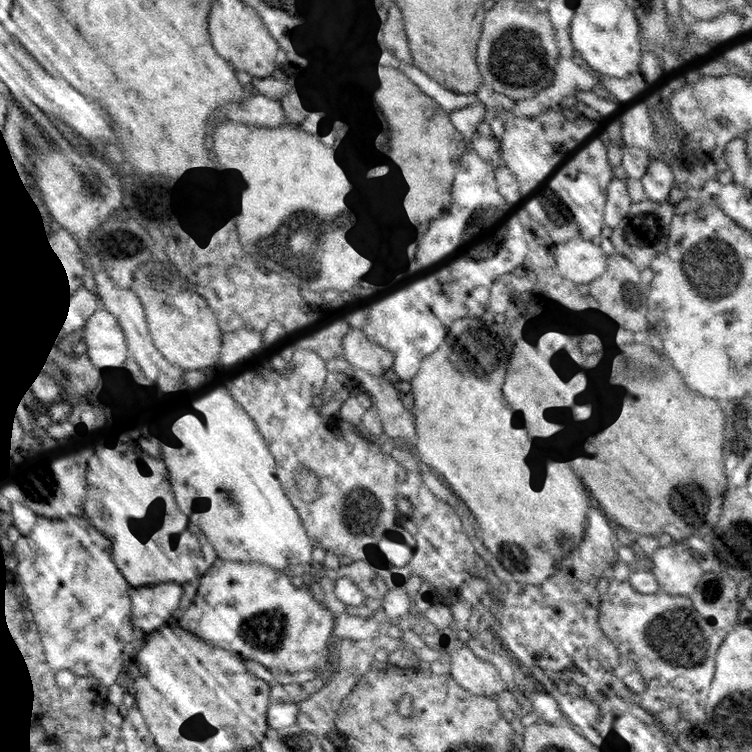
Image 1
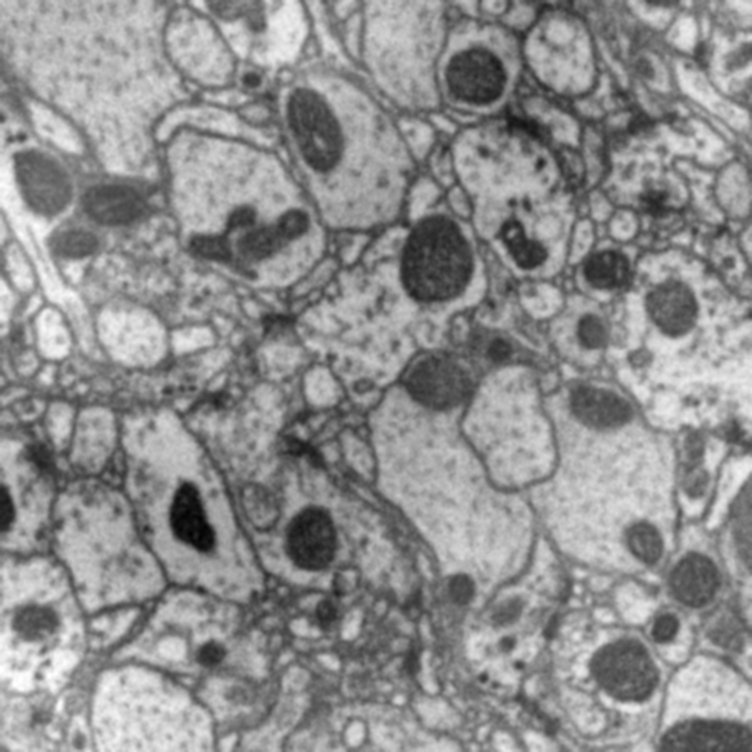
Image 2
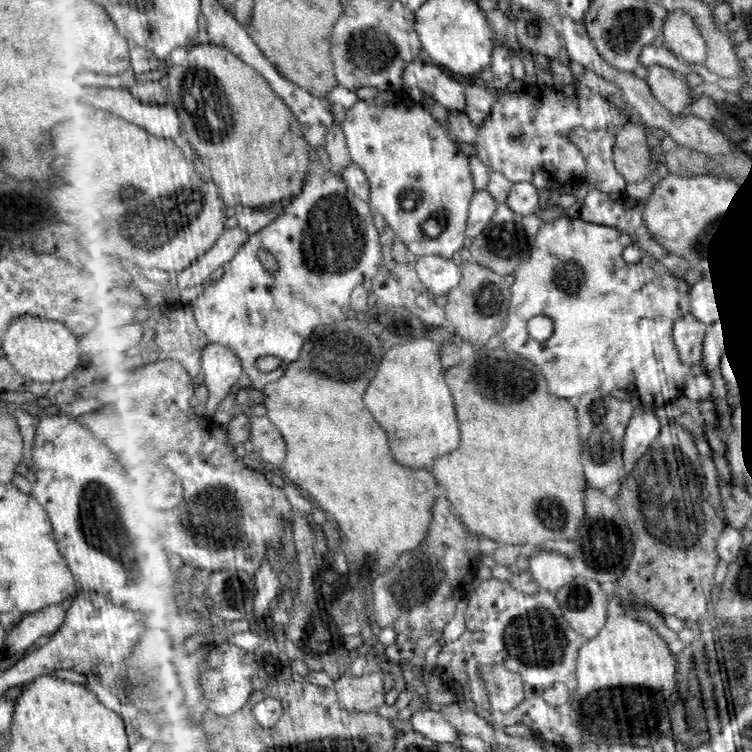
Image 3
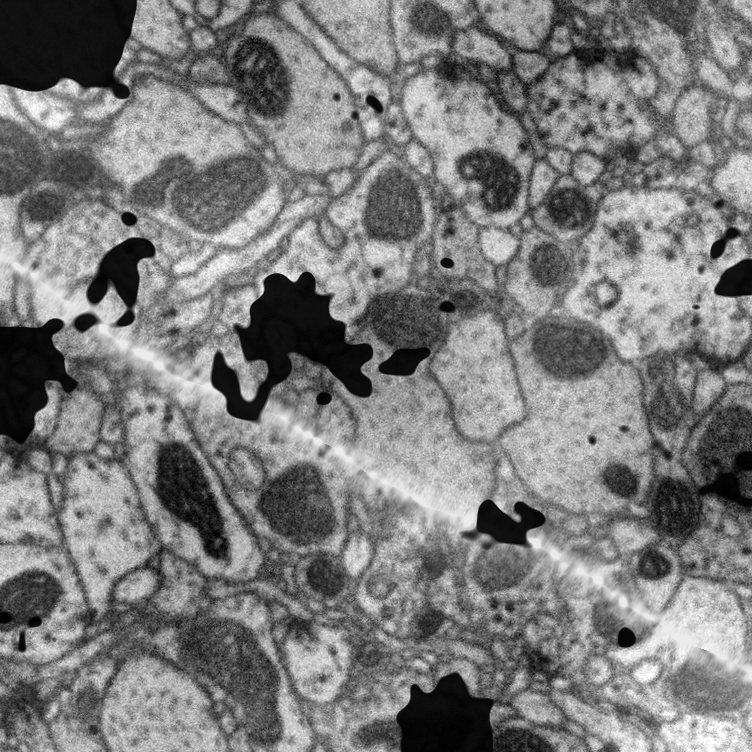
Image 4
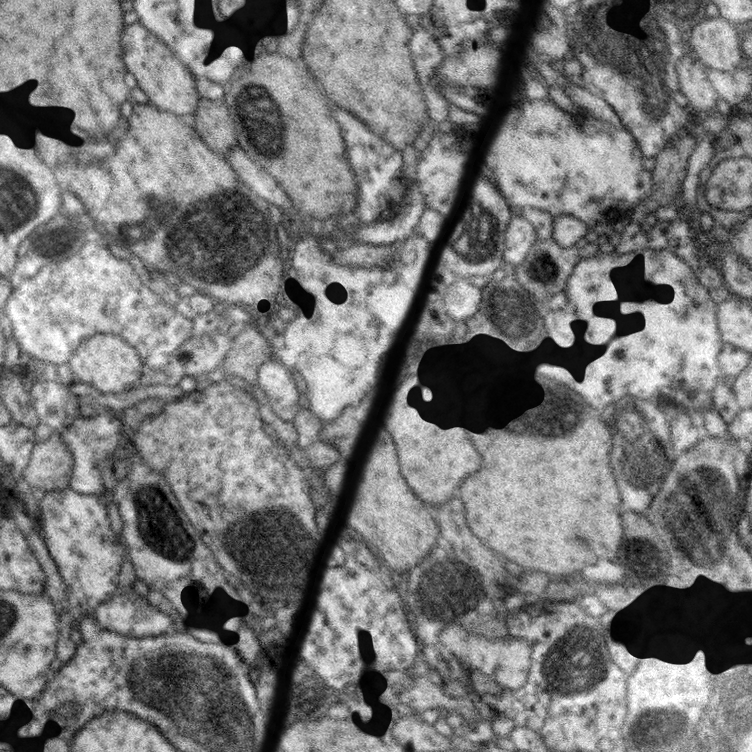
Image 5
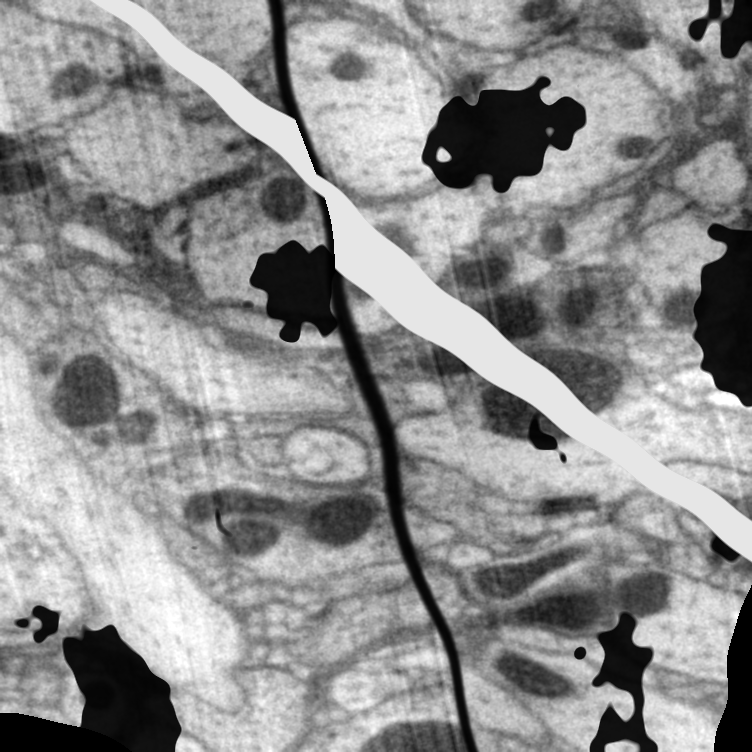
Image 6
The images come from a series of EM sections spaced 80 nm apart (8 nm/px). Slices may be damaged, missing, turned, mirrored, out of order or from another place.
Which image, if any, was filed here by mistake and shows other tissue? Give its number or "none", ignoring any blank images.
6

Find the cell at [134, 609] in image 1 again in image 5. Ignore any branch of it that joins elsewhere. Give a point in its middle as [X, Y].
[125, 612]

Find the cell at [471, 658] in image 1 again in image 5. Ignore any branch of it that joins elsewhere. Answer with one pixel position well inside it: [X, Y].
[415, 734]

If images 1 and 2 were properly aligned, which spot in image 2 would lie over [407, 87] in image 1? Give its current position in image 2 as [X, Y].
[363, 101]

